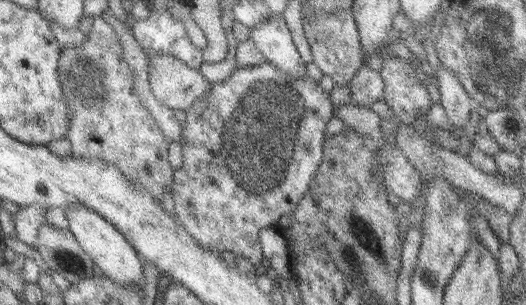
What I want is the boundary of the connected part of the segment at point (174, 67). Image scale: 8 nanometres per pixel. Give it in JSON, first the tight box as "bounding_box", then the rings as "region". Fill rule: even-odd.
{"bounding_box":[148,55,209,111],"region":[[[155,55],[148,63],[148,80],[155,99],[171,110],[185,111],[208,94],[209,83],[193,69],[171,55]]]}

